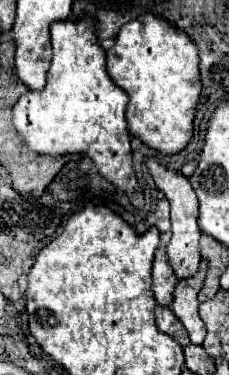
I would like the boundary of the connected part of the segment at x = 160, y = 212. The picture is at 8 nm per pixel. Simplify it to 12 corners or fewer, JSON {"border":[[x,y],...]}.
{"border":[[157,202],[155,212],[137,226],[143,232],[149,226],[169,234],[169,202]]}

